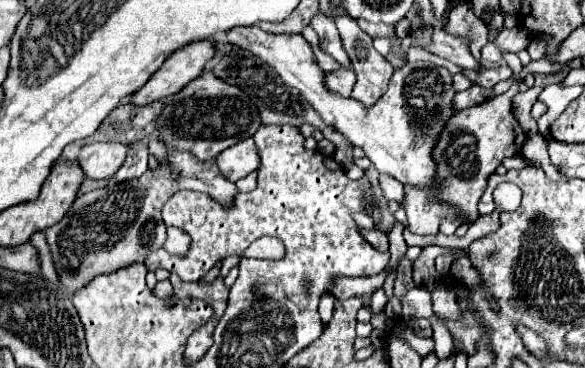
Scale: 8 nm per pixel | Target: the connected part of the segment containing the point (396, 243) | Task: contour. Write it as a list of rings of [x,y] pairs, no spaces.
[[[396,221],[393,227],[394,228],[388,234],[388,239],[390,243],[390,260],[388,263],[389,266],[394,265],[398,261],[400,261],[400,259],[405,256],[408,249],[408,246],[403,237],[405,226],[401,222]]]

